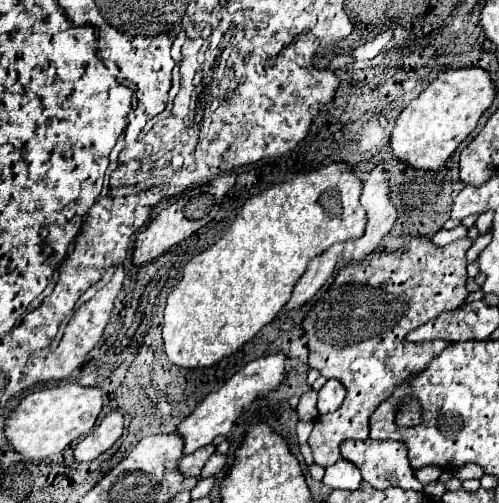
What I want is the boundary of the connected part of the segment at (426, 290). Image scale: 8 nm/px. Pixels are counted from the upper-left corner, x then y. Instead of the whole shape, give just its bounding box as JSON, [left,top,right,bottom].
[301,238,473,466]

